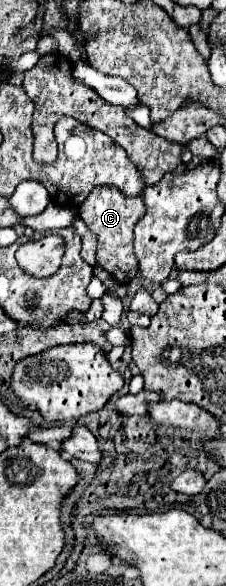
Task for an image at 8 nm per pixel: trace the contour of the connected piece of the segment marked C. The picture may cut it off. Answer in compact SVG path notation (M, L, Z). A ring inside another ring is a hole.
M100 186L92 190L92 194L80 204L80 218L86 222L88 230L96 234L98 238L98 266L102 266L110 276L120 282L128 284L136 272L138 272L138 260L132 252L134 242L134 226L144 216L146 206L140 196L126 196L120 194L120 190L112 190L110 186Z

